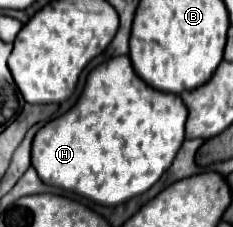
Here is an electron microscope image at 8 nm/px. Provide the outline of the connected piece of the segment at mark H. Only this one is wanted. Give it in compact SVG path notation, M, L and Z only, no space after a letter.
M117 56L93 68L77 104L35 134L31 164L45 184L75 192L103 206L125 204L147 192L169 170L185 140L185 120L187 108L179 96L149 88L135 74L129 56Z

